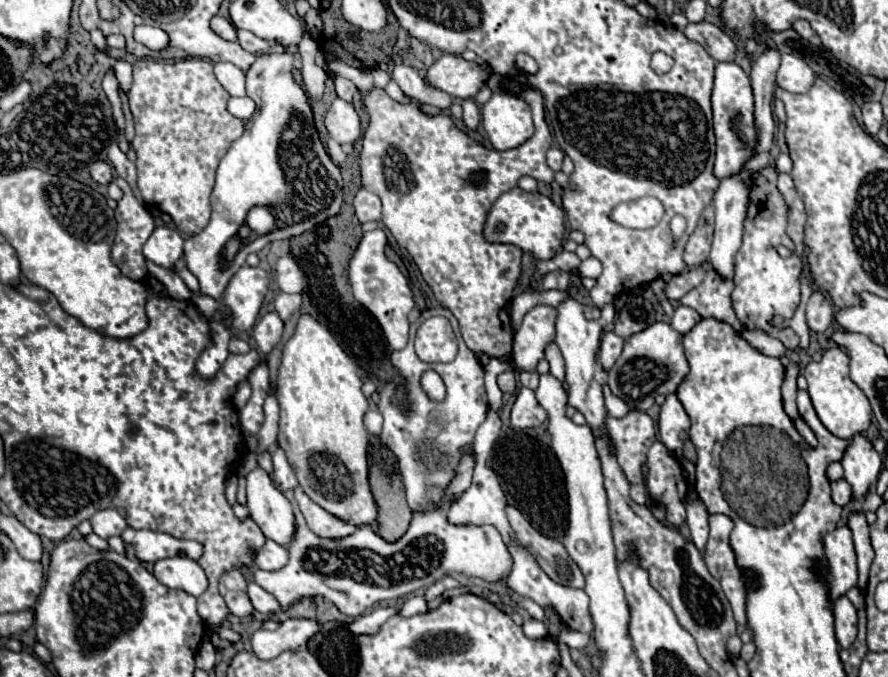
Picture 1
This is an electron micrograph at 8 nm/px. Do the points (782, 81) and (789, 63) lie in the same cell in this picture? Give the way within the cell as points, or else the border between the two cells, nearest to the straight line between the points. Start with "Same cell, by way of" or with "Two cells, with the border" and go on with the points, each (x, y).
Same cell, by way of (783, 72)

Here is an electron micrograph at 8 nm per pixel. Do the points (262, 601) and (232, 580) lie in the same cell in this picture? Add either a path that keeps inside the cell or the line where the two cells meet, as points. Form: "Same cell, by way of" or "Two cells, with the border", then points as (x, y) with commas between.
Two cells, with the border (248, 581), (247, 591), (249, 594), (249, 599), (251, 600), (254, 609)

